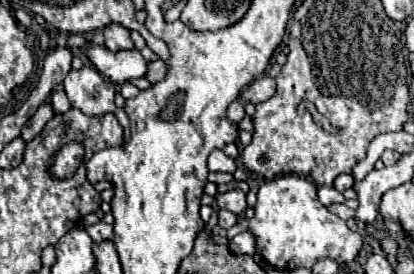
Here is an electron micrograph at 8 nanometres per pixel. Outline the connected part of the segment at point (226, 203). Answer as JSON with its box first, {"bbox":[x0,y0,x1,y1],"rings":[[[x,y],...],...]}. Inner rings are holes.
{"bbox":[217,189,247,215],"rings":[[[233,189],[233,191],[227,191],[223,195],[217,195],[217,203],[219,203],[219,209],[227,209],[235,215],[241,215],[247,207],[247,201],[245,201],[245,193],[239,191],[239,189]]]}

